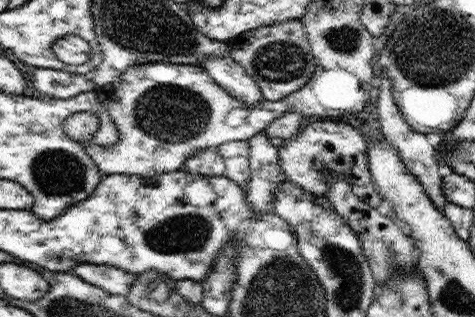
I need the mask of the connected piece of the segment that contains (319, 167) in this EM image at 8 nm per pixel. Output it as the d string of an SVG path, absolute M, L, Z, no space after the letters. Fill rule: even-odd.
M317 120L301 129L297 136L277 143L280 168L286 174L286 179L307 193L313 196L328 193L329 178L326 170L330 168L336 174L335 178L345 181L351 187L352 193L370 208L377 208L382 202L374 189L368 169L368 142L358 128L335 120Z

